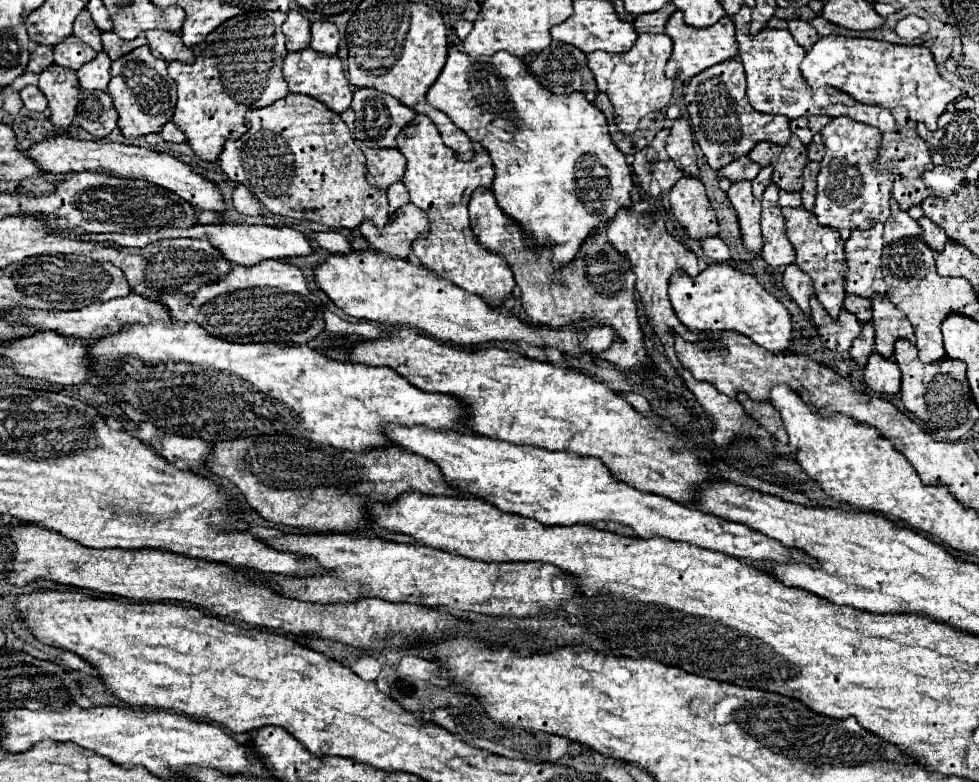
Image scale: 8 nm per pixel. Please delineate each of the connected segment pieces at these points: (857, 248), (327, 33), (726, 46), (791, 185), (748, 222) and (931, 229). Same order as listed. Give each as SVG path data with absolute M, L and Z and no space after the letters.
M876 223L868 231L854 229L844 245L846 253L846 293L858 297L886 295L886 283L882 277L882 223Z
M328 21L312 23L312 43L310 43L310 47L314 51L336 55L338 43L340 43L340 33L338 33L336 25L332 25Z
M676 11L670 17L668 25L666 25L666 35L670 35L672 41L674 41L672 57L666 63L666 77L670 77L670 79L688 81L688 79L692 79L694 75L702 73L704 69L708 69L712 65L718 65L722 61L738 57L738 43L736 43L736 37L734 37L734 23L728 15L722 17L716 25L712 25L708 29L696 29L696 27L686 25L682 13Z
M792 135L784 147L768 141L758 143L748 153L748 159L756 161L760 167L772 165L774 167L772 183L778 185L782 191L790 193L802 189L802 171L808 163L808 157L806 145L796 135Z
M750 181L732 183L728 191L728 199L736 209L738 225L742 233L742 245L750 253L762 251L762 233L760 233L760 201L752 195Z
M922 217L920 221L920 227L922 227L922 241L932 249L932 251L942 251L946 247L946 233L944 229L940 229L938 225L934 225L932 221L928 221L926 217Z

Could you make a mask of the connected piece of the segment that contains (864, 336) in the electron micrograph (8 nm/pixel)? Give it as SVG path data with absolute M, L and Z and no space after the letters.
M864 323L862 333L850 347L850 357L856 361L858 367L864 367L870 353L874 353L874 327L870 323Z

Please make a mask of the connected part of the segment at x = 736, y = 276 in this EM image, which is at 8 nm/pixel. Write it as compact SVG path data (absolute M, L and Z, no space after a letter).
M708 265L696 279L676 273L670 281L670 301L676 307L680 323L696 333L736 331L770 353L786 353L792 347L794 337L788 309L772 293L764 291L754 277L732 269L730 265Z

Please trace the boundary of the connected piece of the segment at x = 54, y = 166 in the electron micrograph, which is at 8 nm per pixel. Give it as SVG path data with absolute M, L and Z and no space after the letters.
M54 137L40 143L34 143L28 151L24 151L26 157L30 157L40 171L50 175L66 175L66 173L82 173L82 171L96 171L102 175L112 177L126 177L126 179L142 179L154 185L160 185L182 199L186 199L190 205L198 209L208 211L224 211L224 201L220 195L220 189L206 181L202 175L194 173L186 163L178 161L176 157L168 153L156 153L144 147L134 145L122 145L122 143L104 143L104 141L80 141L70 137Z

